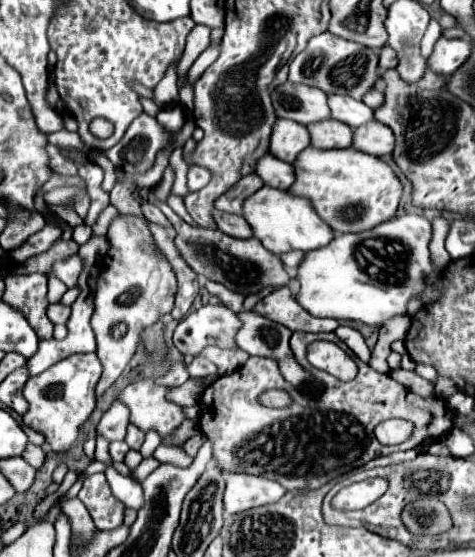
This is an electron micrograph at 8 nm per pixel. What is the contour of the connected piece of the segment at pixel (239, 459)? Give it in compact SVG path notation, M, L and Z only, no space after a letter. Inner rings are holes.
M293 332L290 339L293 358L319 382L319 392L301 392L299 388L293 388L283 378L277 360L259 356L251 356L245 366L237 368L233 374L219 376L205 388L201 394L199 426L201 432L213 440L213 458L221 470L245 470L247 474L259 474L279 482L287 490L321 488L355 464L365 464L381 454L381 444L375 438L373 428L383 420L405 418L415 424L413 436L399 446L399 450L421 446L425 440L437 440L453 428L455 414L449 410L447 400L441 396L423 398L395 382L389 374L379 374L369 364L361 362L347 344L343 350L359 368L351 382L341 382L327 372L311 368L305 360L305 348L309 342L321 338L323 334ZM267 388L287 390L293 404L283 410L261 406L257 396Z

